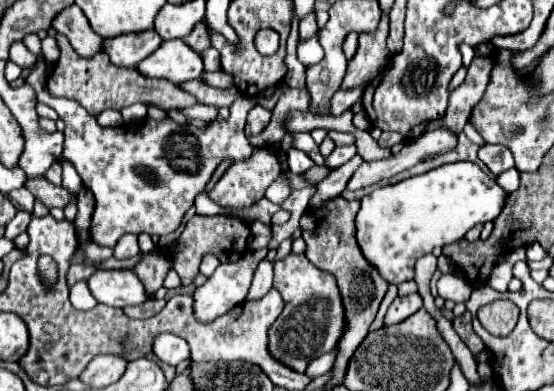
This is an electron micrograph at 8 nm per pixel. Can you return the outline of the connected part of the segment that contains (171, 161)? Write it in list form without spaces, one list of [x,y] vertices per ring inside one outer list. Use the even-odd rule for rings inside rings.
[[[44,61],[36,63],[26,83],[34,87],[38,101],[52,107],[66,125],[62,157],[76,167],[84,185],[94,193],[96,209],[92,213],[90,237],[102,247],[114,247],[124,233],[168,235],[176,231],[184,213],[192,207],[194,197],[210,181],[214,169],[226,159],[248,159],[256,151],[244,135],[246,115],[256,105],[255,97],[241,95],[229,107],[228,119],[218,117],[206,129],[190,131],[172,119],[154,121],[148,117],[120,127],[102,127],[80,103],[58,99],[46,91],[46,81],[42,79],[44,67]]]

